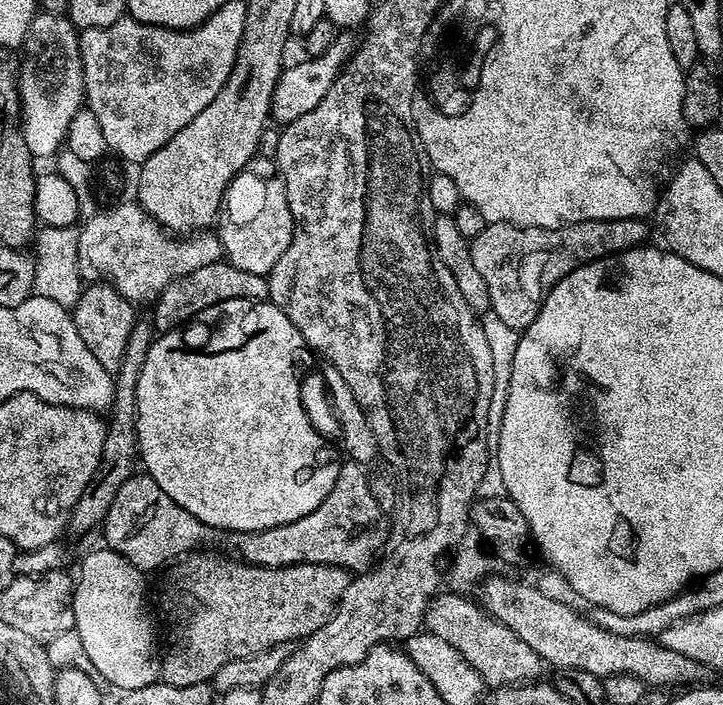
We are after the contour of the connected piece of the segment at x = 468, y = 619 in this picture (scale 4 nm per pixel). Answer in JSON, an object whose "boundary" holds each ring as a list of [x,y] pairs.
{"boundary":[[[444,590],[433,596],[428,605],[426,617],[427,631],[438,634],[445,642],[450,642],[462,658],[484,679],[489,689],[506,688],[509,684],[526,684],[537,679],[540,671],[546,668],[543,660],[514,630],[502,626],[494,617],[488,615],[475,599],[467,600],[467,595],[456,590]]]}

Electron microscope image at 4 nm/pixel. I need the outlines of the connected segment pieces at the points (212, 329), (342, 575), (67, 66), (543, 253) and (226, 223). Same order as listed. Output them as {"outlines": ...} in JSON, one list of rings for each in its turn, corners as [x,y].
{"outlines":[[[[227,300],[221,304],[215,304],[207,308],[206,311],[201,312],[199,316],[189,320],[188,323],[181,324],[179,328],[157,335],[153,339],[150,350],[146,354],[146,362],[142,362],[142,370],[138,374],[138,386],[136,387],[136,446],[138,460],[142,468],[144,464],[143,471],[147,476],[154,478],[154,482],[158,482],[158,486],[162,486],[162,490],[166,490],[166,494],[170,494],[170,498],[174,498],[174,502],[178,502],[178,506],[182,506],[182,510],[194,514],[194,518],[198,518],[206,526],[223,530],[225,533],[261,532],[262,530],[270,530],[274,526],[286,526],[290,522],[298,522],[298,518],[306,518],[306,514],[310,514],[310,510],[318,510],[318,506],[322,506],[326,494],[330,494],[330,490],[334,490],[334,482],[338,478],[342,456],[337,445],[335,443],[332,443],[333,445],[328,444],[327,438],[312,425],[312,420],[308,417],[307,410],[304,409],[304,400],[300,397],[300,380],[296,377],[296,355],[299,354],[300,348],[302,349],[300,331],[296,329],[294,322],[290,322],[290,318],[286,318],[286,314],[282,314],[282,310],[278,310],[278,306],[262,300]]],[[[197,550],[173,563],[171,567],[163,573],[164,581],[160,584],[160,608],[164,611],[164,620],[172,629],[168,632],[168,649],[163,649],[162,659],[160,660],[160,675],[163,683],[173,684],[181,688],[182,686],[194,686],[195,684],[208,684],[226,662],[234,662],[234,658],[246,658],[259,652],[270,650],[270,646],[279,644],[292,644],[293,642],[303,641],[305,636],[314,634],[336,612],[340,605],[342,594],[346,590],[350,576],[342,568],[326,566],[325,564],[295,564],[285,568],[263,568],[260,564],[245,564],[239,558],[229,558],[227,555],[215,556],[212,550]]],[[[37,11],[28,21],[28,33],[22,45],[22,63],[18,68],[18,83],[20,85],[20,118],[22,135],[28,151],[33,157],[55,157],[65,143],[71,120],[85,107],[84,70],[80,57],[80,32],[67,15],[59,12]]],[[[643,219],[587,220],[563,224],[561,228],[529,228],[515,224],[488,224],[470,243],[478,274],[490,290],[490,311],[506,325],[526,329],[550,290],[566,274],[603,256],[613,256],[631,248],[641,247],[648,236]]],[[[257,155],[230,182],[218,213],[218,235],[227,263],[250,274],[267,276],[274,262],[286,254],[292,241],[292,215],[286,194],[286,178],[275,159]]]]}

